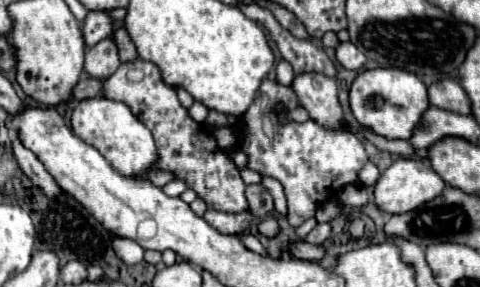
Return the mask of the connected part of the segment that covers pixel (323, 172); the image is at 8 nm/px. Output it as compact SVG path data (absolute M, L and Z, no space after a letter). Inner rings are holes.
M272 79L262 81L258 89L258 97L250 111L262 111L262 127L260 119L250 121L250 113L242 117L242 149L248 153L250 163L248 167L278 179L284 185L284 193L288 199L288 221L292 227L298 227L306 219L314 217L316 209L334 199L344 185L354 183L358 171L368 161L366 149L362 141L350 131L330 131L318 125L316 121L308 119L306 123L294 121L280 121L276 115L276 107L282 105L284 109L294 109L298 105L298 97L292 87L284 87ZM266 111L274 111L266 117Z

